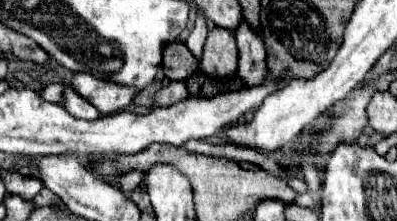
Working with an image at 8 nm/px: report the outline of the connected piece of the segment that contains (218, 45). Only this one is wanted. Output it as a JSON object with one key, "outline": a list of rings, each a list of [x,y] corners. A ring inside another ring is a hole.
{"outline":[[[221,27],[209,31],[201,55],[201,71],[209,77],[221,79],[237,73],[239,49],[235,45],[235,33]]]}

